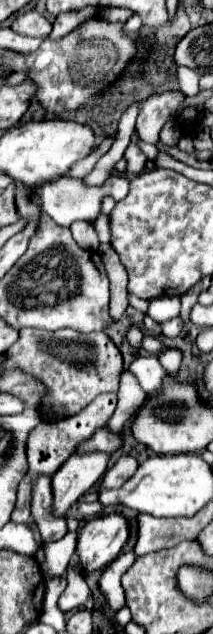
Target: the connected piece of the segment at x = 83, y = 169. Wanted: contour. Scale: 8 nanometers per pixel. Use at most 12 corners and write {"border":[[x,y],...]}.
{"border":[[108,138],[68,174],[88,176],[98,158],[112,146]]}

